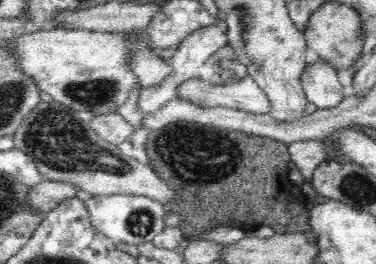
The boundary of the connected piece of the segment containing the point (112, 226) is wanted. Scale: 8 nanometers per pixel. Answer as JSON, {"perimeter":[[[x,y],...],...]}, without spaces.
{"perimeter":[[[104,194],[93,195],[85,200],[85,209],[89,213],[91,225],[114,242],[123,241],[129,245],[145,244],[153,241],[166,226],[168,213],[164,204],[145,195]]]}

